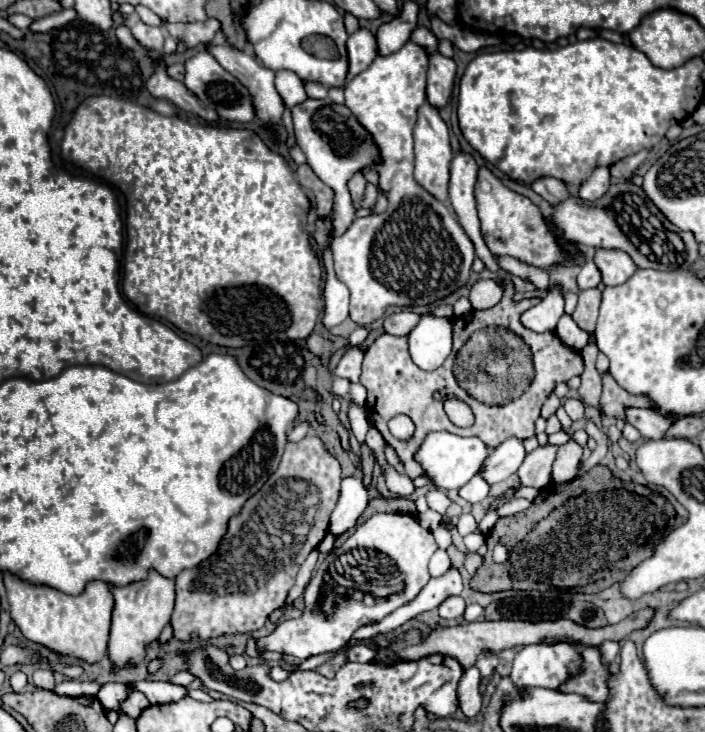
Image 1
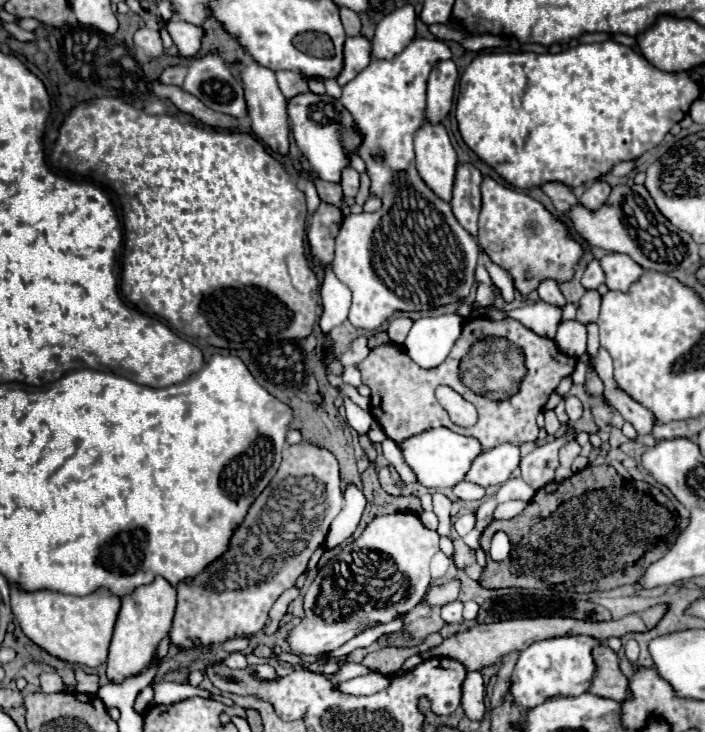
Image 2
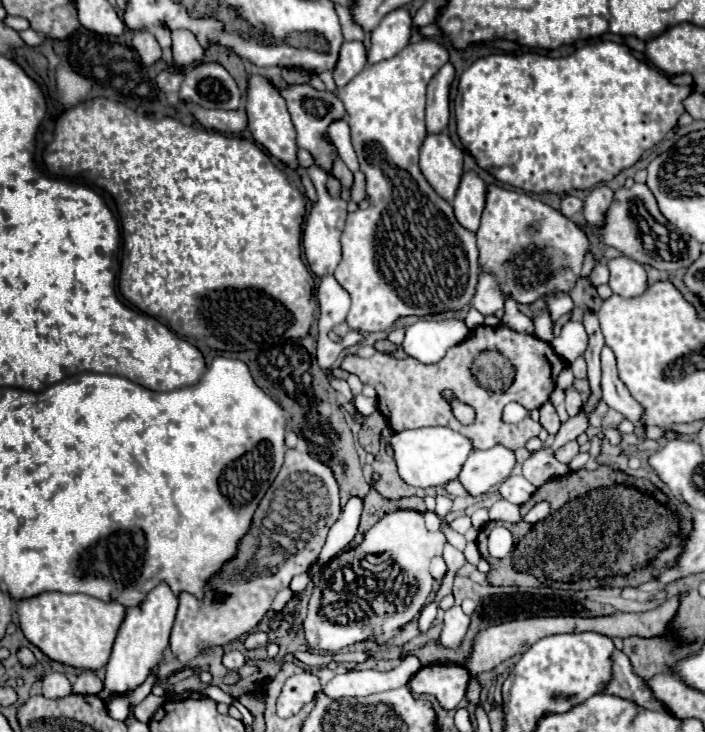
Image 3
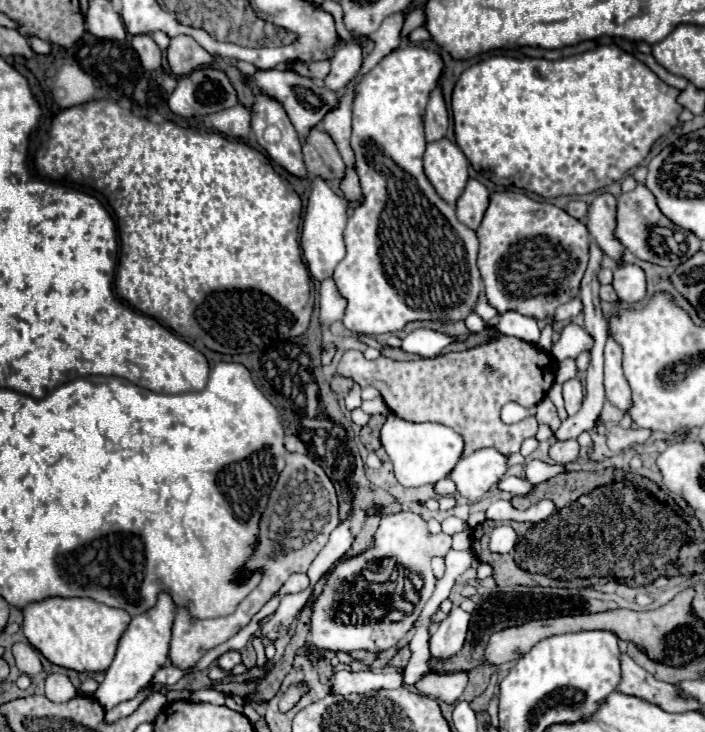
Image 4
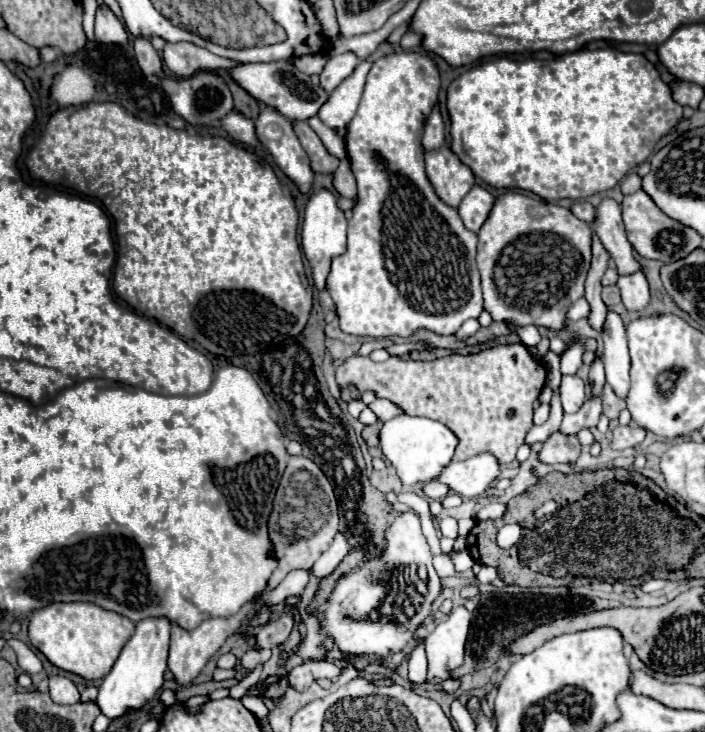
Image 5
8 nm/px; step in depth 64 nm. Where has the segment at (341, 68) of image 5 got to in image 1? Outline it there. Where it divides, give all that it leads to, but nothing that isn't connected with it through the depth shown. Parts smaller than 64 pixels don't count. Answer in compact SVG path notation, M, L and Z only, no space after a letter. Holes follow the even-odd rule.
M360 28L356 34L348 38L348 76L346 82L350 82L356 74L360 74L372 60L376 58L376 38L366 28Z

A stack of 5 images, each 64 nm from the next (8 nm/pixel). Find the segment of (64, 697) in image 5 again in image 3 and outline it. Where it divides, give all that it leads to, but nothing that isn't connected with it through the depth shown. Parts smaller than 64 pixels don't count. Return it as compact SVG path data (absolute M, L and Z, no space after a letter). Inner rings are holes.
M50 672L44 676L42 680L42 688L44 688L44 696L46 698L64 698L72 694L72 684L68 682L68 678L60 672Z

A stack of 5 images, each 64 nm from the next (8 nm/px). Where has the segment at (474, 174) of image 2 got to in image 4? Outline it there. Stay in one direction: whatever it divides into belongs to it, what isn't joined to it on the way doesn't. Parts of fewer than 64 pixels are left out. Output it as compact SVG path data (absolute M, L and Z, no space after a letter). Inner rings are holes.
M468 180L468 186L460 200L456 202L456 214L462 224L466 224L470 230L478 230L486 210L490 204L490 192L484 184L478 180Z

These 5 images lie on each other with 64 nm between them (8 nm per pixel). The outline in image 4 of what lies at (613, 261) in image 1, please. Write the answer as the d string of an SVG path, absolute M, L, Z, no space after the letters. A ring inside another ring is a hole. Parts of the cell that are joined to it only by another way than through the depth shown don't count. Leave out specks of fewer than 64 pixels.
M622 264L614 270L612 282L618 298L628 306L634 306L646 298L646 278L636 264Z

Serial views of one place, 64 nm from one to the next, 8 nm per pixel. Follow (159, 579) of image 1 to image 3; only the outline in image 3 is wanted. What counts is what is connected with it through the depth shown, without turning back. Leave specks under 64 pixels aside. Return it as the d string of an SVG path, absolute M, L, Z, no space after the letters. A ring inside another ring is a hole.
M160 584L146 596L144 604L126 610L126 618L118 630L112 656L106 664L104 688L98 694L106 704L110 704L116 696L126 696L132 690L136 690L148 678L152 668L156 668L164 660L164 650L168 648L168 638L174 624L176 608L178 608L178 598L172 594L172 590L166 584Z

